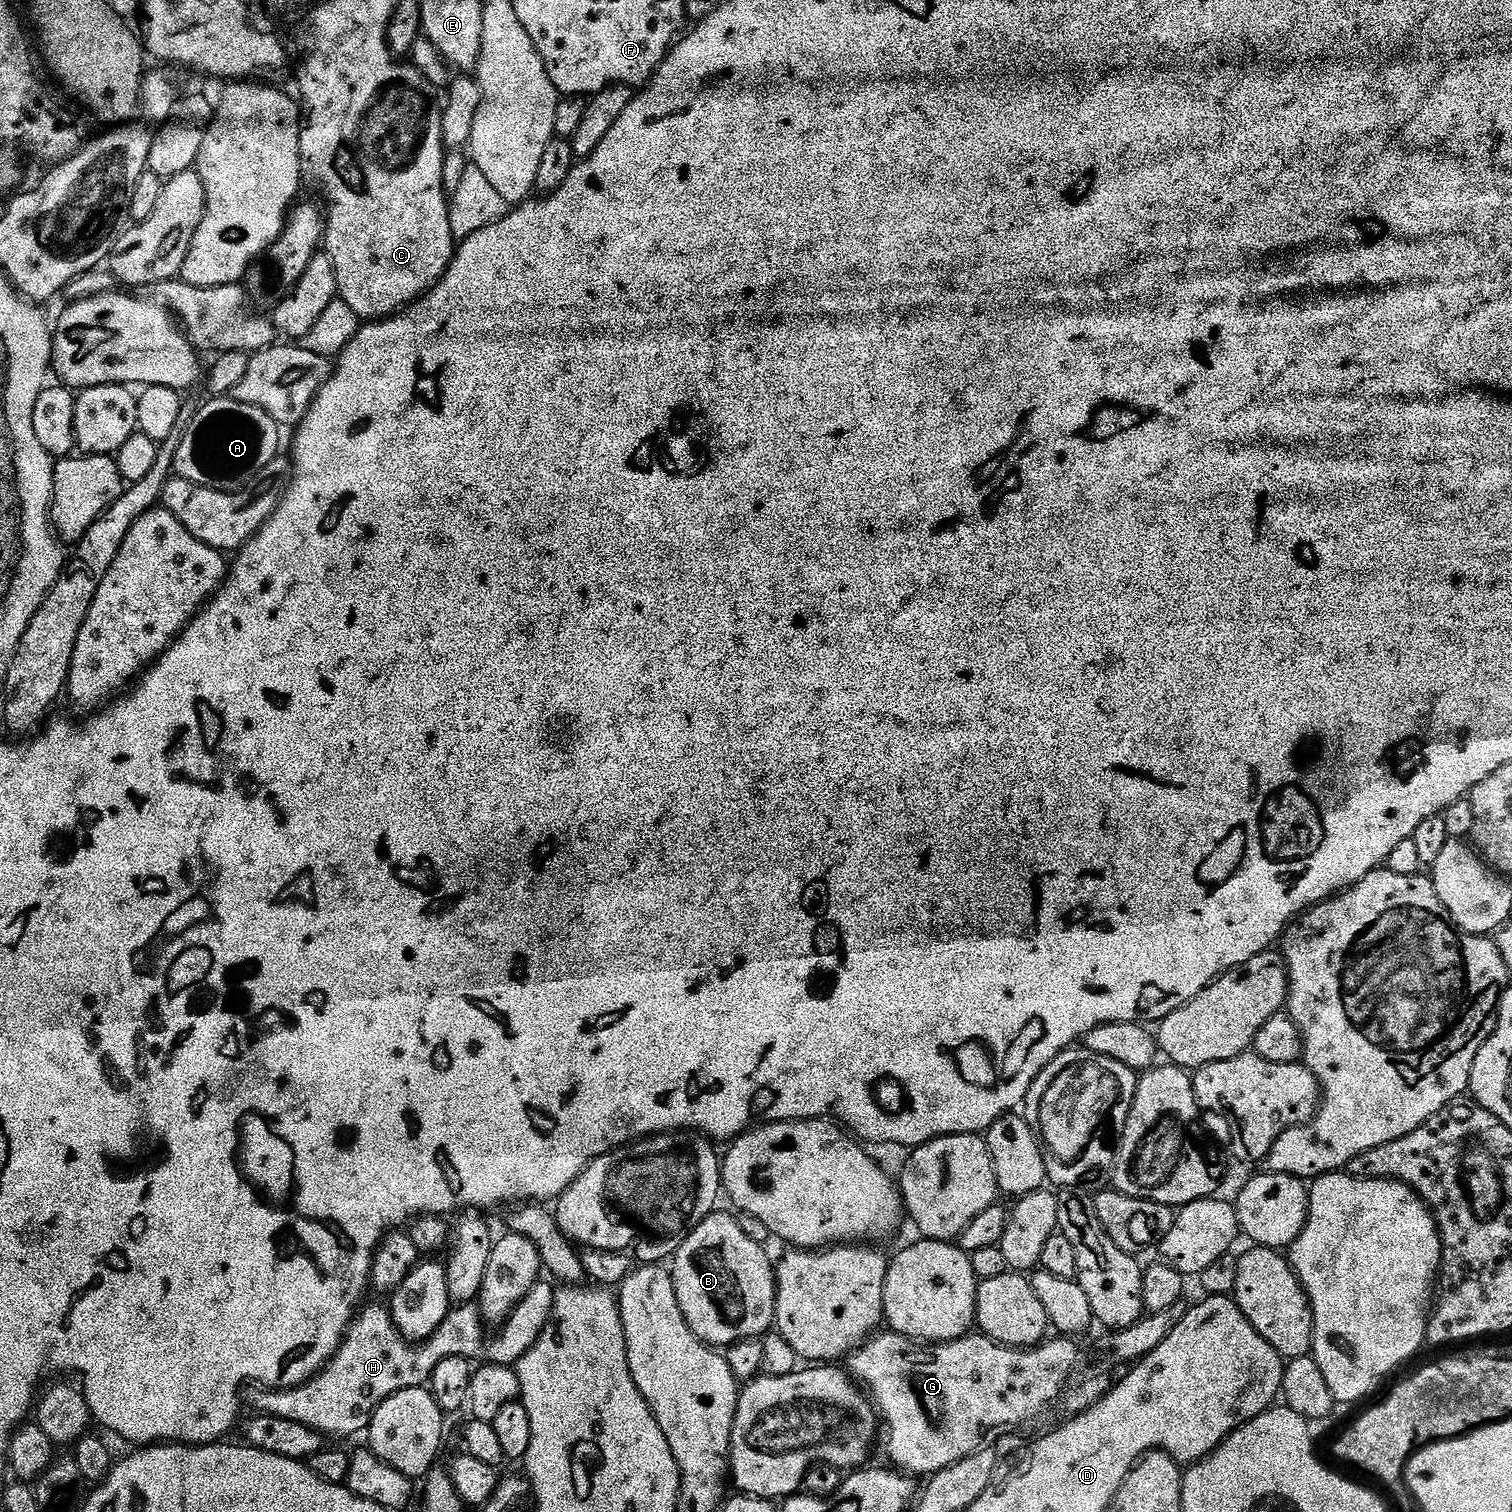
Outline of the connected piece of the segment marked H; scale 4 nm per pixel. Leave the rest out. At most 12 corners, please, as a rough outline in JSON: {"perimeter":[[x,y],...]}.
{"perimeter":[[537,1282],[488,1340],[475,1303],[413,1344],[365,1303],[332,1359],[279,1393],[279,1415],[361,1435],[442,1358],[514,1366],[552,1317]]}

